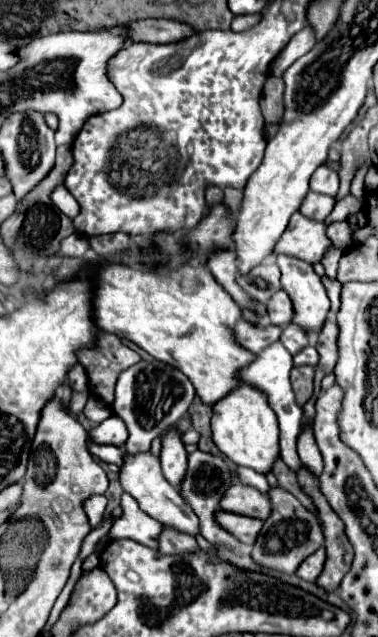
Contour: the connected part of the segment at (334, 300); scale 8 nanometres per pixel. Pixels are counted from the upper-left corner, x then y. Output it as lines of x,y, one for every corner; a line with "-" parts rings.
326,275
322,276
321,279
331,301
330,309
332,312
337,313
340,307
340,294
342,285
337,280
332,280

